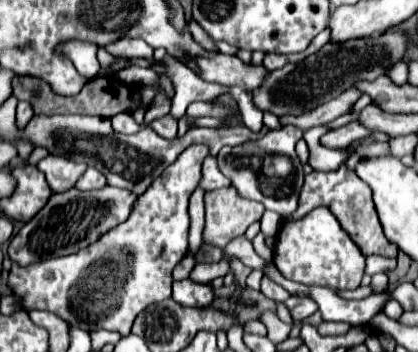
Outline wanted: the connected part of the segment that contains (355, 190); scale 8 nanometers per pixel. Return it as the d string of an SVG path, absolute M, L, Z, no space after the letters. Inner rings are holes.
M341 166L335 172L311 172L309 176L305 176L305 184L301 188L299 194L299 206L293 214L287 216L287 220L297 220L303 218L307 212L311 212L317 206L327 206L335 218L339 220L339 224L343 226L345 232L349 232L351 240L359 246L359 250L365 256L377 254L377 256L387 256L387 258L397 258L397 246L393 246L379 224L373 200L371 200L371 190L365 182L361 182L361 178L357 178L355 172L347 170L347 166Z

